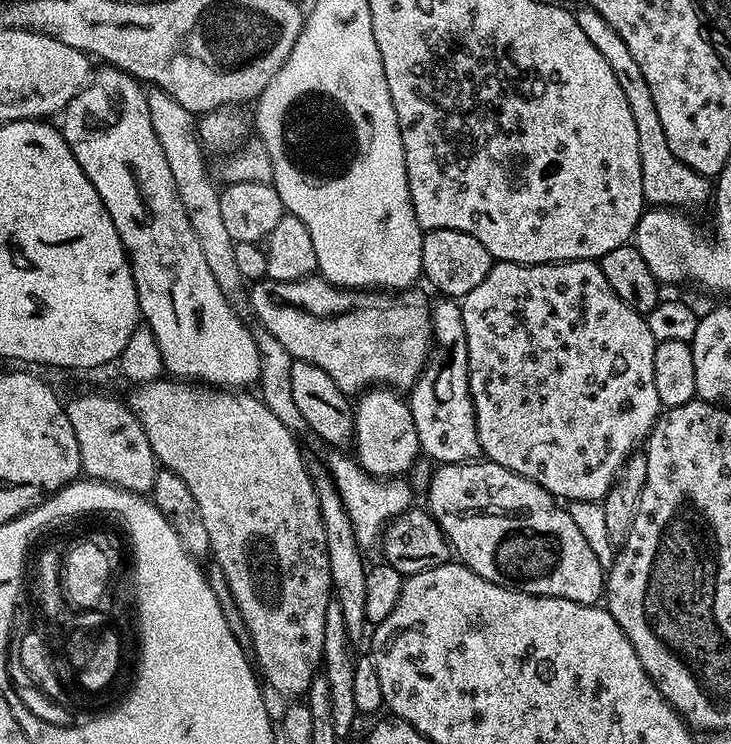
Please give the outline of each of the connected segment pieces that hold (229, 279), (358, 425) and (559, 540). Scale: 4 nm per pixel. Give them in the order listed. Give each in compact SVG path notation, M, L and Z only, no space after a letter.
M151 87L146 93L147 105L150 107L150 120L154 128L154 134L165 151L166 162L169 163L170 174L174 177L175 189L182 201L186 216L190 219L190 226L198 237L199 245L202 246L202 254L214 273L214 282L229 298L236 298L236 295L245 287L246 279L238 270L237 259L234 258L236 242L230 238L223 217L221 217L220 192L215 188L209 167L204 162L205 153L199 141L196 129L196 118L193 113L188 112L180 103L174 100L167 93L158 87Z
M376 386L365 391L357 400L353 422L356 463L377 478L400 478L411 473L421 451L418 430L414 430L414 418L408 409L407 399L395 391Z
M487 458L466 464L440 464L433 471L426 489L426 511L436 520L455 559L486 582L507 584L531 596L566 598L579 604L599 605L606 592L606 570L594 558L594 550L578 531L567 507L542 486L498 466Z

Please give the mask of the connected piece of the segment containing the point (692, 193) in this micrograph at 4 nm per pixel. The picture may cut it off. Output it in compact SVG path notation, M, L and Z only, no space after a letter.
M581 6L574 12L578 26L590 38L591 44L606 58L610 70L614 70L614 78L618 78L618 86L622 86L622 94L626 94L626 102L630 105L630 114L634 117L634 126L638 133L638 158L642 158L642 190L645 201L649 205L673 210L692 210L700 208L704 203L711 201L714 196L714 184L709 177L701 172L696 172L686 162L682 162L670 150L670 142L666 142L666 134L662 130L662 122L658 122L658 110L654 106L654 94L650 94L650 85L634 62L634 54L630 54L626 42L602 14L594 9Z

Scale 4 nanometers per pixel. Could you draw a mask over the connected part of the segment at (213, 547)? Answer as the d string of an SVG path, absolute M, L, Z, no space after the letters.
M175 378L147 380L145 384L135 385L131 390L133 392L126 396L126 403L140 420L142 430L149 438L157 461L174 474L178 474L178 478L182 478L186 486L190 486L190 494L194 494L194 502L198 502L198 510L202 510L202 522L206 525L206 534L210 534L208 550L211 559L216 559L216 564L224 575L221 576L223 583L228 585L228 593L232 596L232 604L240 611L240 616L244 619L249 634L252 635L251 651L254 653L255 663L262 669L266 684L268 679L267 687L269 689L272 687L274 691L281 692L284 696L303 697L307 693L310 682L322 668L326 610L327 604L334 599L334 593L330 578L330 558L326 554L326 530L322 526L316 482L312 479L309 465L304 465L304 456L296 445L297 437L285 424L278 422L278 418L274 418L273 412L264 405L259 395L252 393L251 396L248 393L251 391L248 390L225 390L219 386L201 386L196 382L181 382Z

